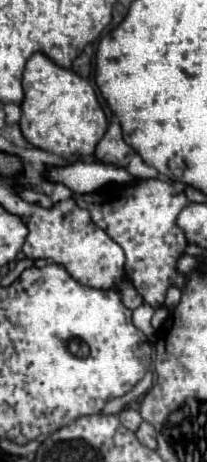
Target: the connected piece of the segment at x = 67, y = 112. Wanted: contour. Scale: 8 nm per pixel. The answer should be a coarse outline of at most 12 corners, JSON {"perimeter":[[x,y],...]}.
{"perimeter":[[38,51],[20,131],[62,157],[94,153],[106,115],[86,79]]}

